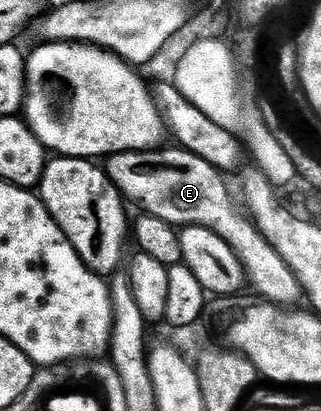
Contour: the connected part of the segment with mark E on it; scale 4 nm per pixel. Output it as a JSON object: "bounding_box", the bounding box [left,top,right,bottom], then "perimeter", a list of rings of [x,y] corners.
{"bounding_box":[104,149,304,305],"perimeter":[[[151,149],[149,151],[121,151],[120,153],[116,153],[115,155],[109,156],[105,160],[104,163],[104,170],[106,176],[113,181],[116,185],[116,189],[118,192],[121,193],[123,200],[129,201],[131,204],[132,202],[135,203],[136,206],[142,207],[138,208],[141,209],[147,215],[155,215],[156,217],[160,217],[160,221],[168,221],[169,223],[174,224],[175,227],[181,229],[184,227],[206,227],[210,231],[214,231],[217,235],[219,235],[224,242],[230,246],[234,252],[238,255],[238,260],[242,263],[242,266],[246,269],[246,276],[248,278],[249,286],[252,288],[255,287],[256,290],[259,291],[260,294],[263,295],[263,300],[269,301],[271,304],[274,305],[294,305],[294,303],[299,298],[300,300],[303,298],[304,292],[300,284],[298,284],[298,278],[292,273],[292,269],[289,267],[288,264],[284,261],[284,257],[280,257],[280,253],[276,253],[276,249],[272,249],[272,245],[267,241],[267,239],[262,236],[261,233],[258,232],[257,227],[254,226],[253,222],[245,214],[242,215],[240,212],[234,208],[234,203],[230,200],[230,191],[226,188],[226,183],[224,180],[223,172],[217,171],[212,165],[208,165],[208,161],[204,161],[200,158],[199,155],[194,155],[191,151],[187,151],[185,149],[177,149],[178,151],[166,151],[167,149]]]}

